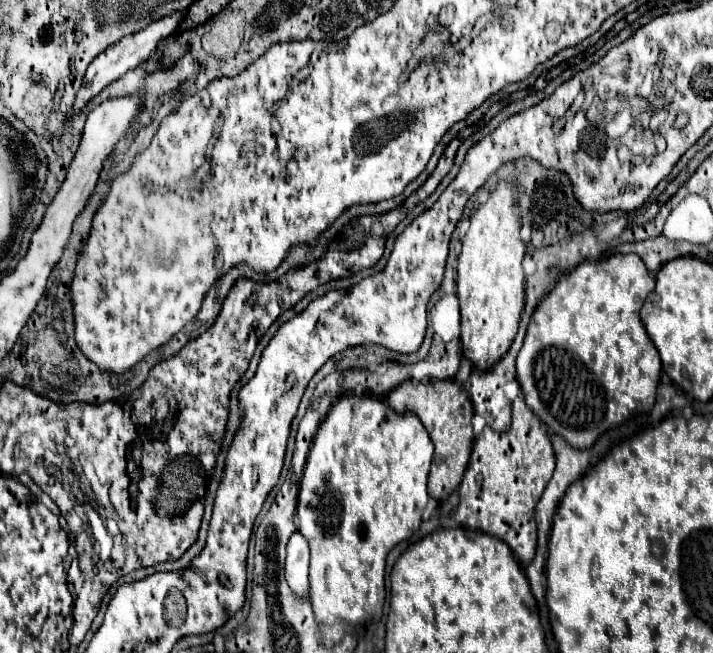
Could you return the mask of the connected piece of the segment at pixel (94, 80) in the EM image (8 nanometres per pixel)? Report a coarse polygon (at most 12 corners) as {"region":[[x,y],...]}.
{"region":[[184,13],[152,21],[90,63],[74,113],[180,31]]}

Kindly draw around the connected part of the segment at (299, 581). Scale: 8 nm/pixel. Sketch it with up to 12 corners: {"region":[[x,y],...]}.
{"region":[[296,531],[286,547],[286,581],[308,593],[308,541]]}

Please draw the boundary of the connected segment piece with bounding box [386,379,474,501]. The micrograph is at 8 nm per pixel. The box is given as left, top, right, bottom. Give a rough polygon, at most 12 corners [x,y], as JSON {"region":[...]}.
{"region":[[408,379],[386,399],[412,411],[436,447],[428,493],[458,489],[474,407],[454,379]]}

